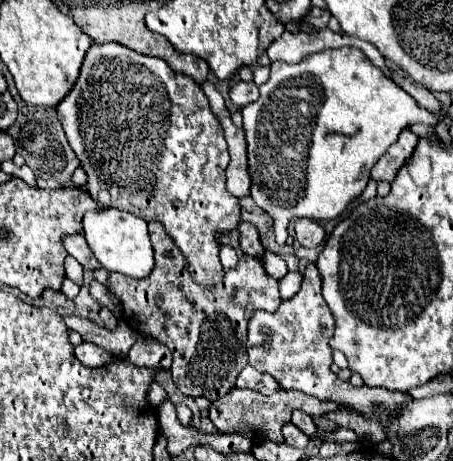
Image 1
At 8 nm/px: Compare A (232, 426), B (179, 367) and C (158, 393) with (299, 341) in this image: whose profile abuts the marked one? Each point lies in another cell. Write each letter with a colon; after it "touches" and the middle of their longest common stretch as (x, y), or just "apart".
A: touches (311, 395)
B: touches (248, 322)
C: apart

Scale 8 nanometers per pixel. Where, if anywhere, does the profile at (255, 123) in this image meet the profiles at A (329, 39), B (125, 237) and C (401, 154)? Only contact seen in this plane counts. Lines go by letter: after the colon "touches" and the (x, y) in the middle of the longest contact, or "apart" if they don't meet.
A: touches (338, 48)
B: apart
C: touches (384, 152)

